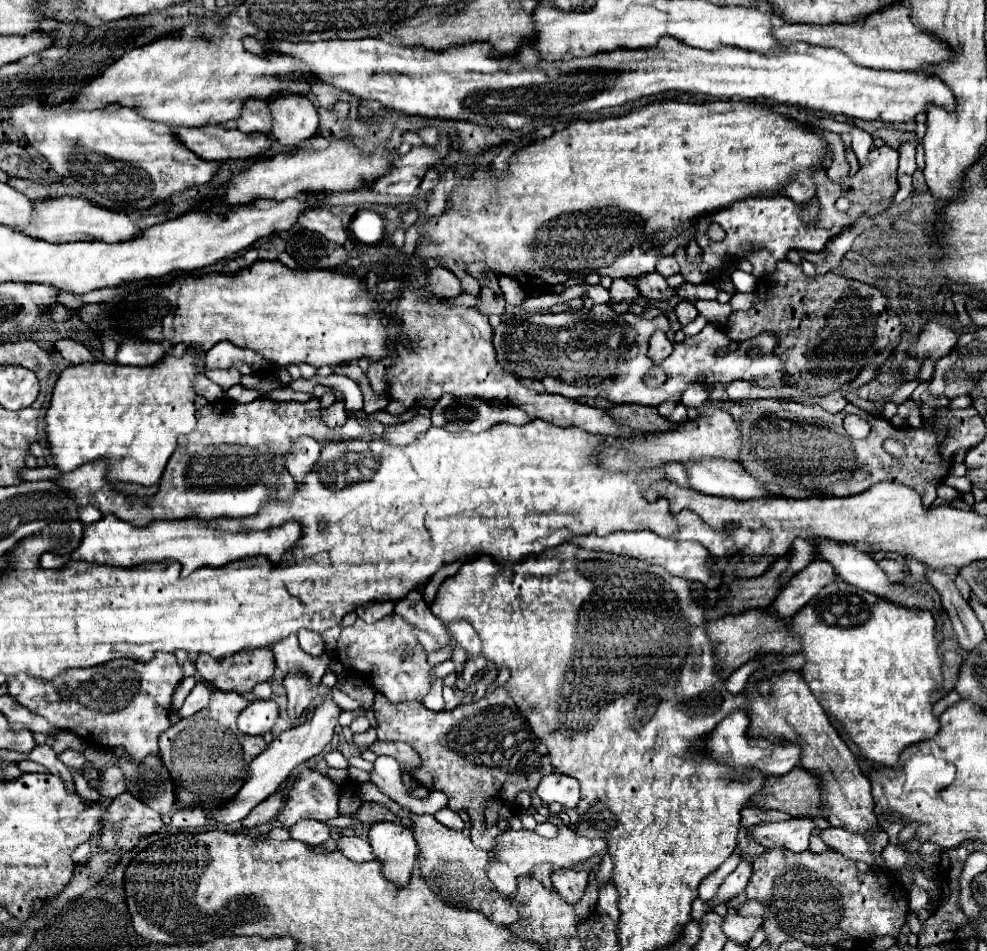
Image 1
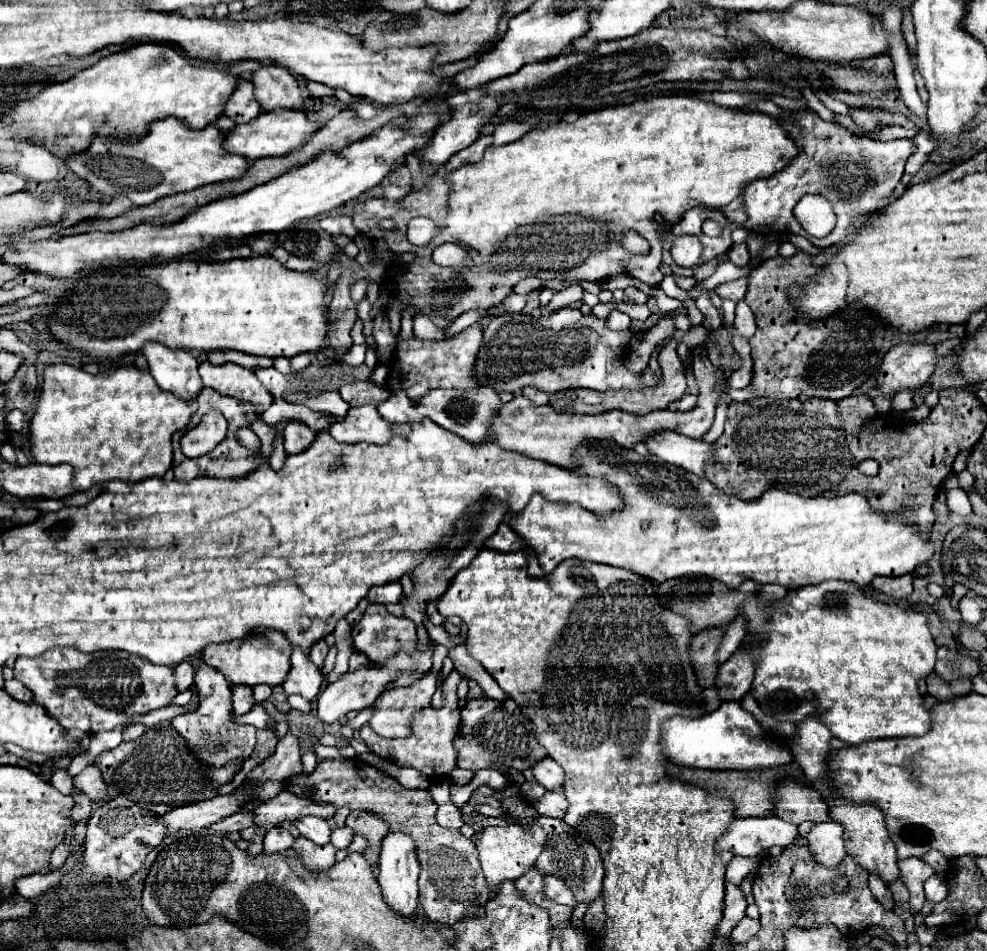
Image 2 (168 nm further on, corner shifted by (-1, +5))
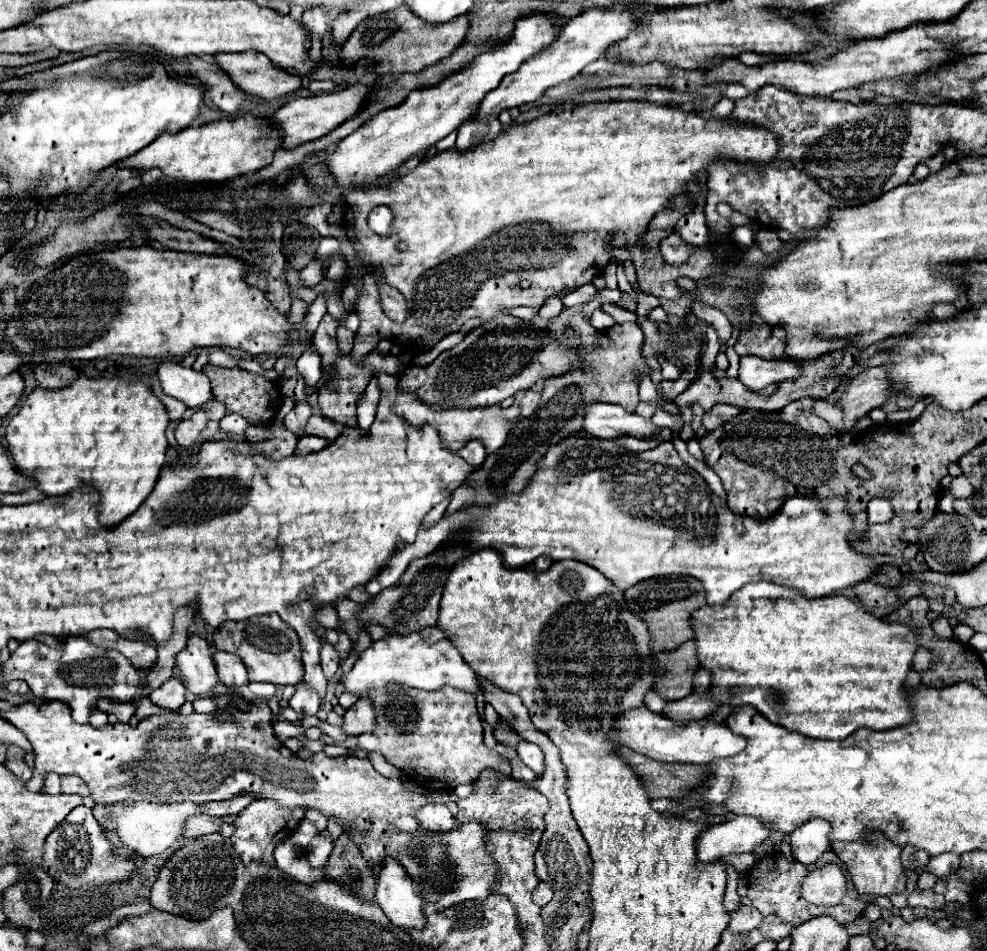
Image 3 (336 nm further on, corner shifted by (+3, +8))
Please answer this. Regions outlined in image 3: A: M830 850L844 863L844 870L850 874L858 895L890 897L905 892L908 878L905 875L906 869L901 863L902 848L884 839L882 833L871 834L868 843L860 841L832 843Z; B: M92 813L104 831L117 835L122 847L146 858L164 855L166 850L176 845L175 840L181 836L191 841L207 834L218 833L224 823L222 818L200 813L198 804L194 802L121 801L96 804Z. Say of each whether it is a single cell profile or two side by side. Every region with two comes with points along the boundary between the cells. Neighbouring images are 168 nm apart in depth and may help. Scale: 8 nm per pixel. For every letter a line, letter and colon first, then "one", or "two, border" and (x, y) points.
A: one
B: two, border (199, 813), (192, 814), (185, 821), (182, 827), (182, 835)

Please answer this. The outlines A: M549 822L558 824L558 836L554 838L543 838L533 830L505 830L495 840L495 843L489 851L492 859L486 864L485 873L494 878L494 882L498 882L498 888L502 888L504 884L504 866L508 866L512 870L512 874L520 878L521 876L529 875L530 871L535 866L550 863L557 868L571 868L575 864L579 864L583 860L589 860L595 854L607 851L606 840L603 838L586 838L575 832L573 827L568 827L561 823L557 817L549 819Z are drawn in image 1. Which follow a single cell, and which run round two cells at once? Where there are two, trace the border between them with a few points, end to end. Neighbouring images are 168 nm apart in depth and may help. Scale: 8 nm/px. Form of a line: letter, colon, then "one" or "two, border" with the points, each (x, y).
A: one

